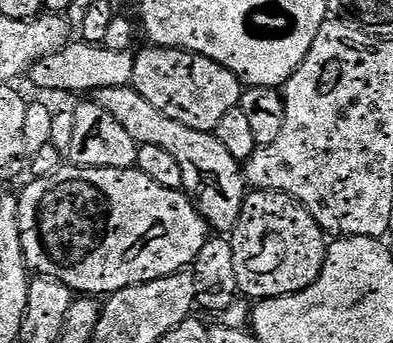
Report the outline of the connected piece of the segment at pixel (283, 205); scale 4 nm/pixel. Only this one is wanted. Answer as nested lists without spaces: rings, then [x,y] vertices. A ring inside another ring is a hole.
[[[254,190],[247,195],[238,224],[232,233],[234,261],[236,262],[236,282],[239,293],[251,296],[251,301],[271,300],[277,296],[291,296],[316,282],[326,261],[328,247],[327,233],[314,221],[302,204],[283,192]]]

